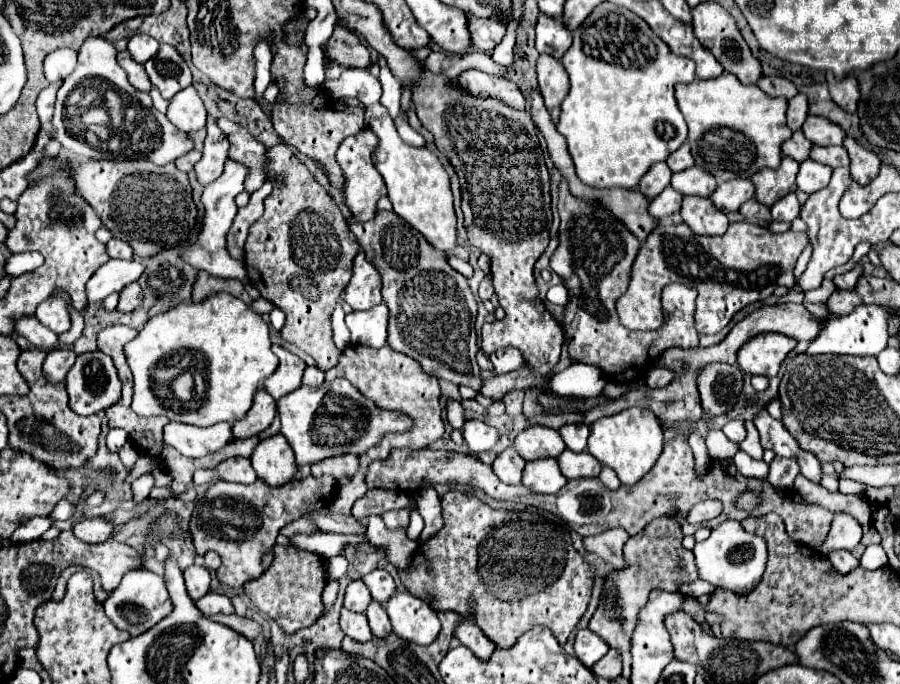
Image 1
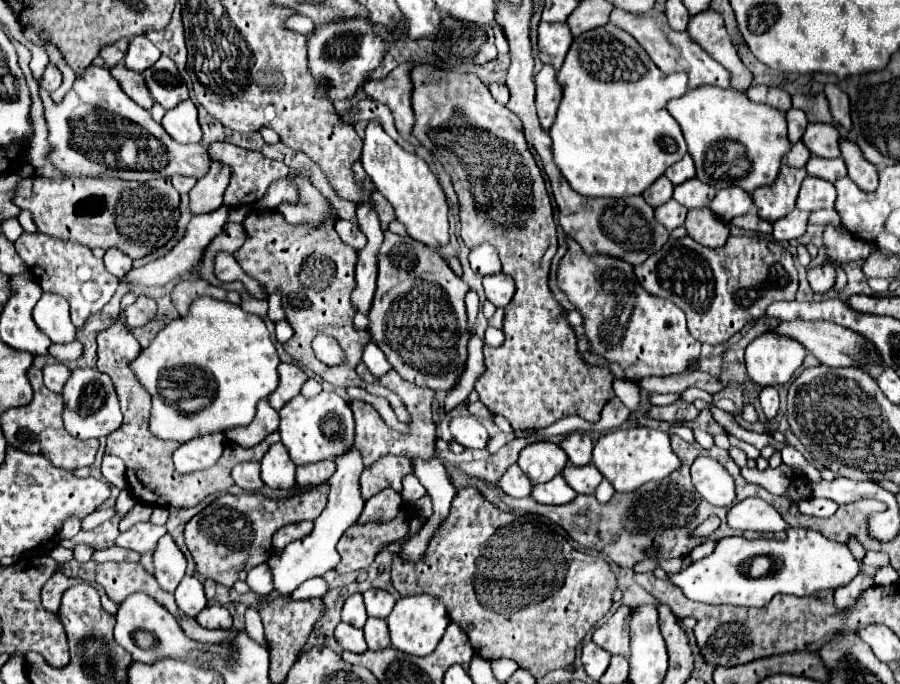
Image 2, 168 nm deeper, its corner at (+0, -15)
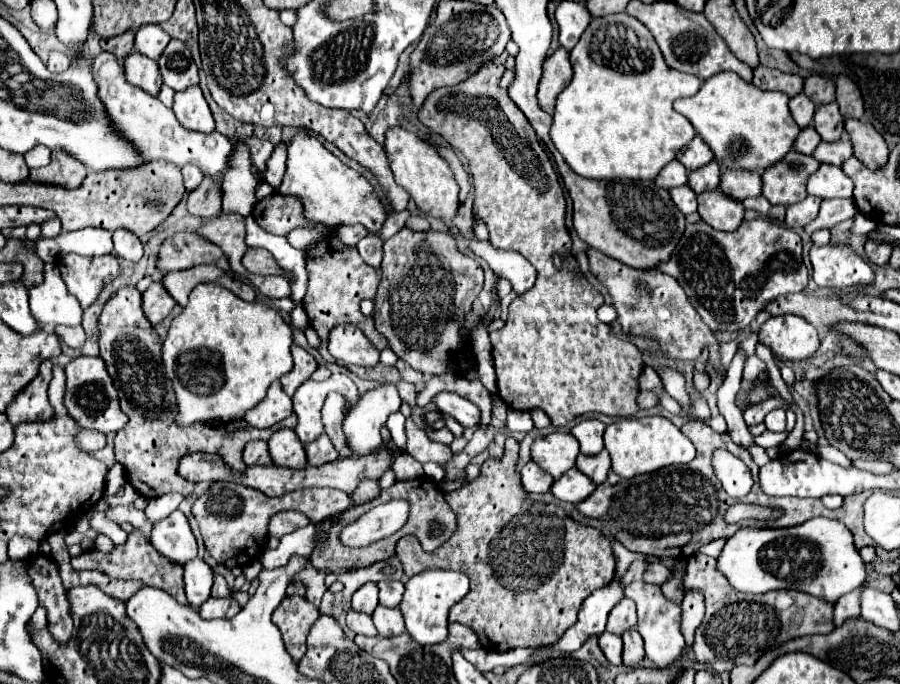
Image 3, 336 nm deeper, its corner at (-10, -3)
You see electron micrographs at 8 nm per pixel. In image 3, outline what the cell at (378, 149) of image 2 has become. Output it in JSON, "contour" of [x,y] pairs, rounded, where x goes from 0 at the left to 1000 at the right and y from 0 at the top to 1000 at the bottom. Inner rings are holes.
{"contour":[[[433,186],[429,192],[427,221],[438,253],[438,265],[456,282],[456,288],[471,314],[491,320],[493,326],[502,323],[509,314],[509,270],[498,238],[484,224],[480,212],[469,206],[462,194],[451,192],[449,186]]]}

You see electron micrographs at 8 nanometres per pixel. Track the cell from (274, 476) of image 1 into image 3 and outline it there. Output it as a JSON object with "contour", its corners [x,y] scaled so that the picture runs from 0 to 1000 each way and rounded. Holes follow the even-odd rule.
{"contour":[[[327,627],[307,630],[300,645],[300,668],[307,680],[320,686],[338,686],[340,683],[340,659],[333,642],[327,636]]]}

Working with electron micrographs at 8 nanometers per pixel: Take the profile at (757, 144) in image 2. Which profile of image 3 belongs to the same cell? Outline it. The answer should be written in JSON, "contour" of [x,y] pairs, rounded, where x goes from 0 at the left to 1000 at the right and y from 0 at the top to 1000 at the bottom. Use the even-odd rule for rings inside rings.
{"contour":[[[813,104],[780,118],[773,139],[751,145],[749,159],[764,171],[782,209],[791,218],[796,238],[804,247],[829,247],[847,253],[864,238],[882,212],[889,186],[876,159],[878,142],[867,133],[847,133]]]}

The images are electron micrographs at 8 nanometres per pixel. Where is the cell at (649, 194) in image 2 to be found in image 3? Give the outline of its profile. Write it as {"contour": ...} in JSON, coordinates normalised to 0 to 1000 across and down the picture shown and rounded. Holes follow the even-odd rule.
{"contour":[[[744,235],[729,259],[729,273],[738,273],[738,276],[747,276],[751,270],[760,270],[764,262],[762,256],[762,244],[756,235]]]}

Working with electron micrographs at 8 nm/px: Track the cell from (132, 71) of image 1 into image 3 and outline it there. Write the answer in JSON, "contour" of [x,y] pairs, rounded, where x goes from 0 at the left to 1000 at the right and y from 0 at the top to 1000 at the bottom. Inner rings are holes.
{"contour":[[[147,75],[138,86],[138,101],[140,101],[140,118],[160,130],[167,139],[176,139],[180,127],[178,104],[173,98],[173,89],[156,80],[153,75]]]}

